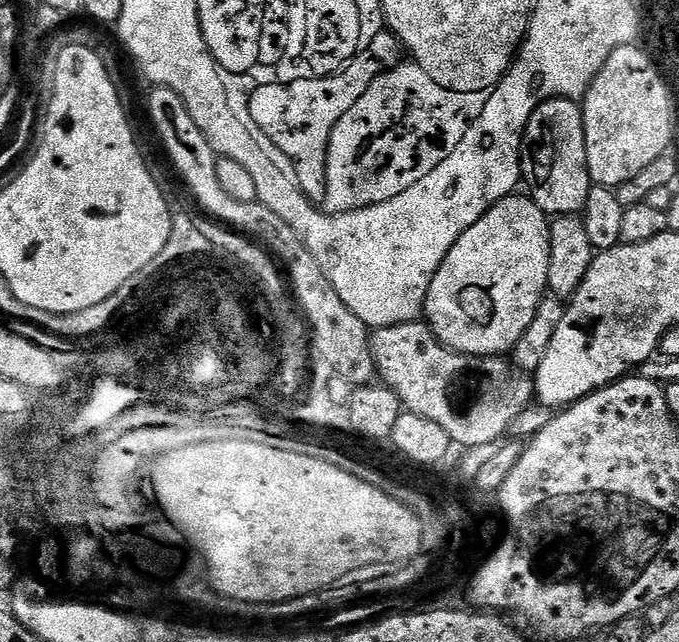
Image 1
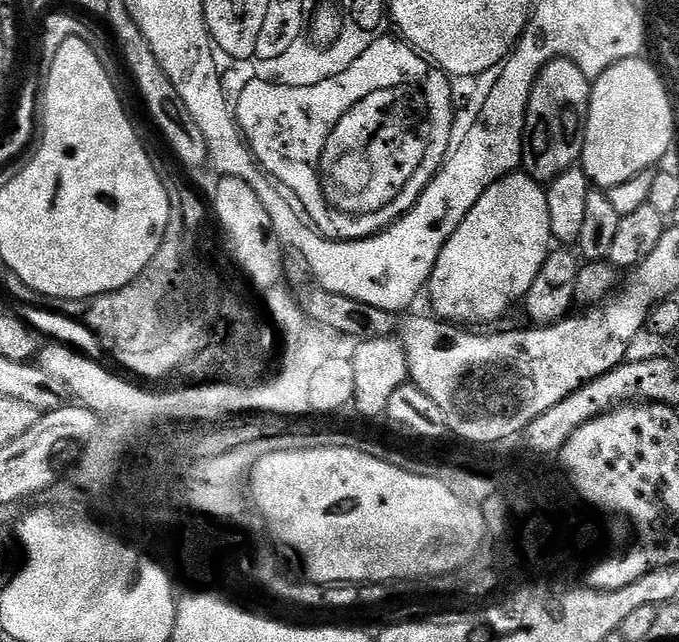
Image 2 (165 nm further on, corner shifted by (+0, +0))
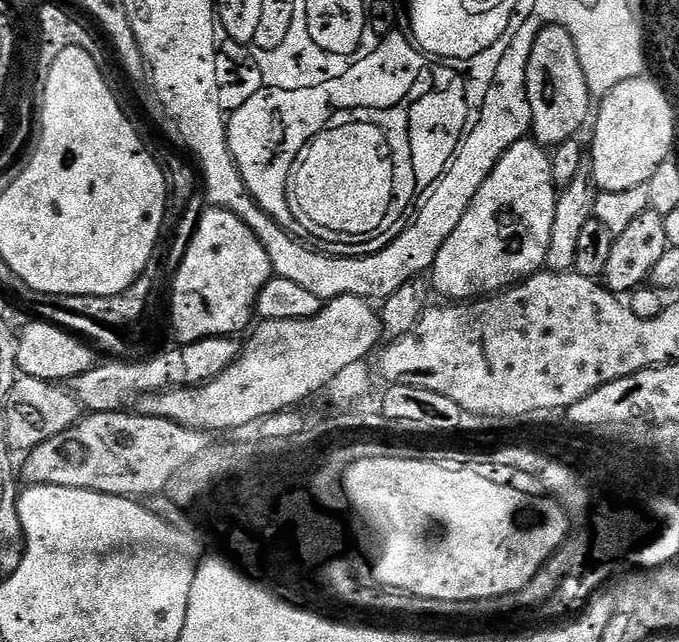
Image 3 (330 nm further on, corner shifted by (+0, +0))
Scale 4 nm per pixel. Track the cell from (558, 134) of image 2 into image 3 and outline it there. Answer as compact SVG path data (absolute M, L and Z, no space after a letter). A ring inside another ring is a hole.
M549 24L536 33L530 62L526 66L526 90L532 111L530 132L537 144L555 146L571 140L584 123L589 123L594 97L586 86L586 74L582 74L582 62L578 62L574 38L570 38L561 25Z

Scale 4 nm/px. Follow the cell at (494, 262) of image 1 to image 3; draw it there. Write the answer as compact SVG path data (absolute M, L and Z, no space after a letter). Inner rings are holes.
M535 139L520 140L494 166L490 178L482 182L482 190L474 194L474 202L462 214L462 222L446 238L442 250L438 250L436 260L430 269L430 284L448 302L471 302L477 298L495 294L529 276L535 276L544 268L546 250L550 246L550 230L554 226L554 210L558 189L552 182L552 157Z

